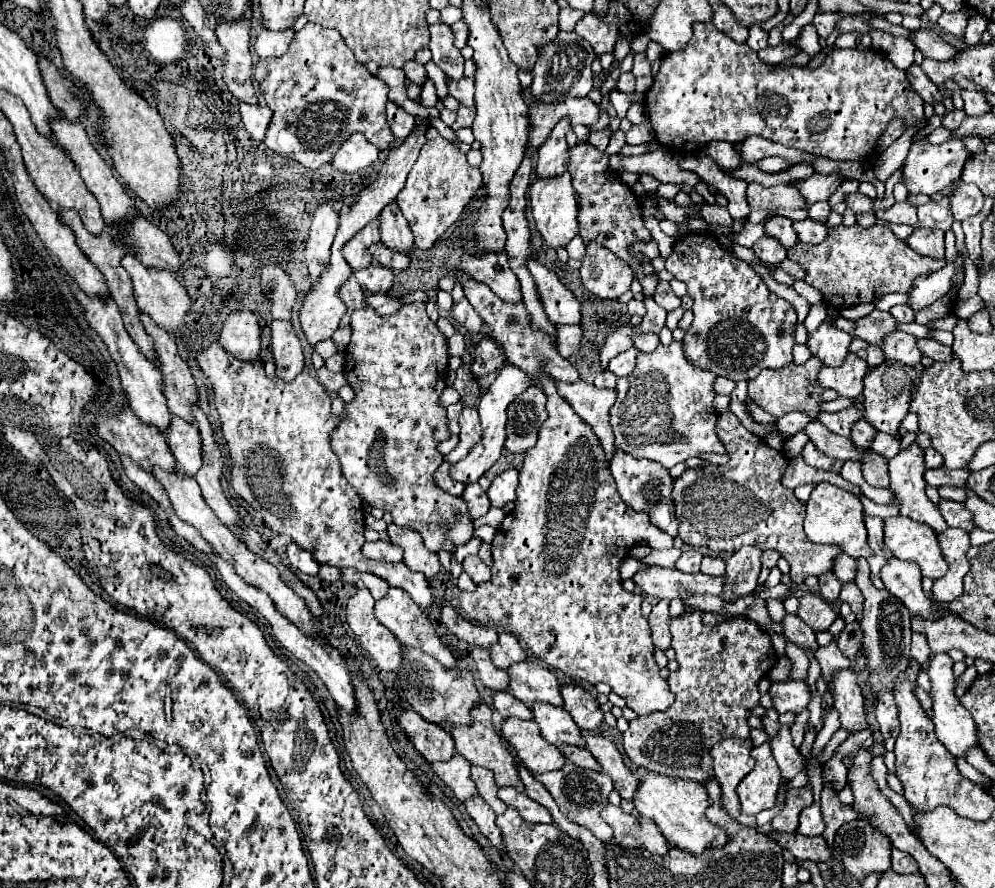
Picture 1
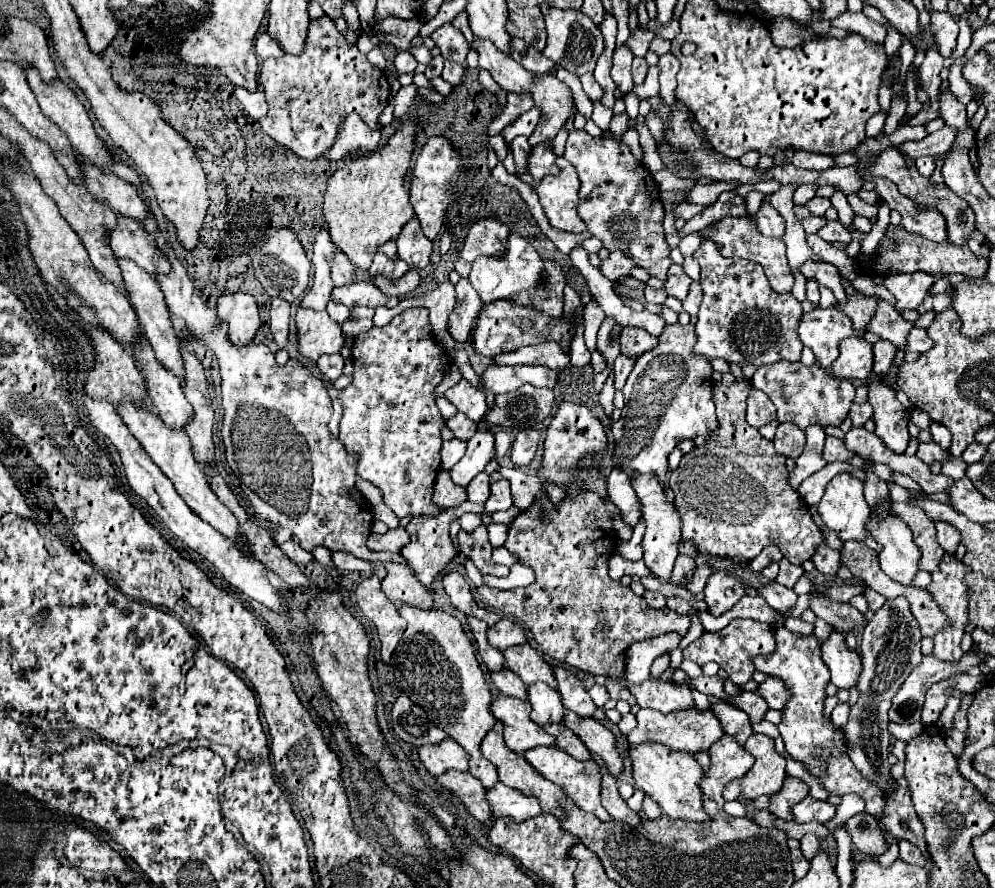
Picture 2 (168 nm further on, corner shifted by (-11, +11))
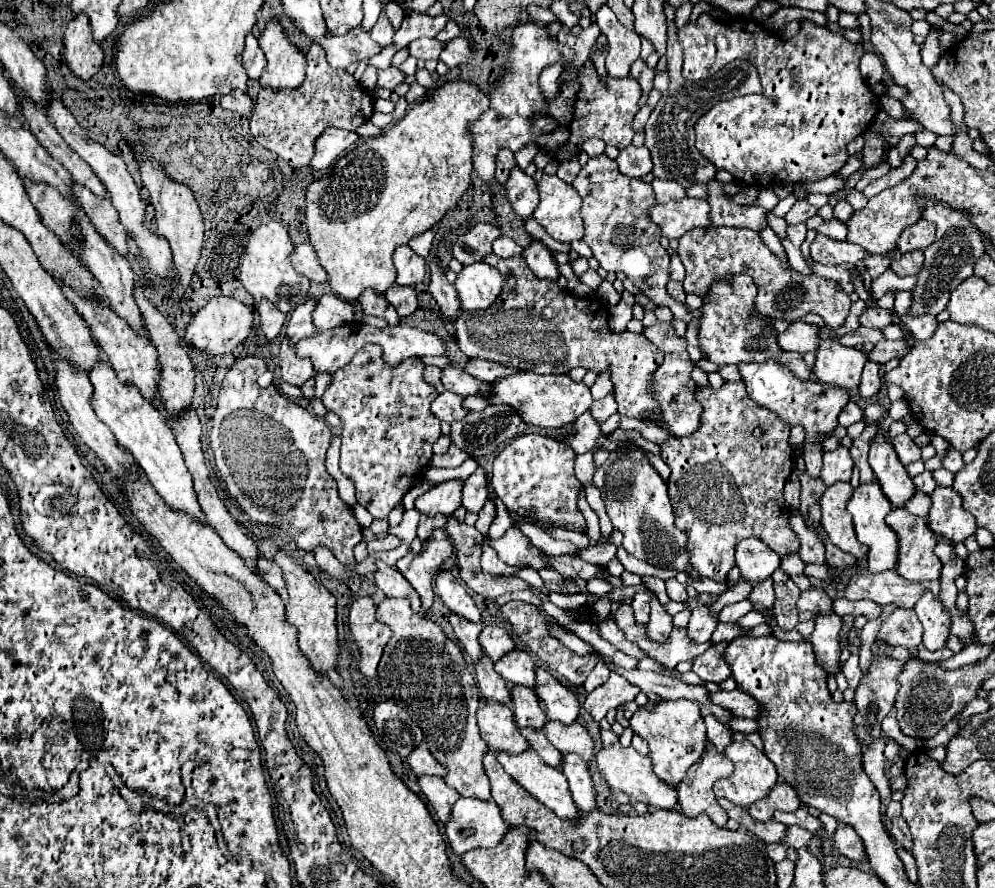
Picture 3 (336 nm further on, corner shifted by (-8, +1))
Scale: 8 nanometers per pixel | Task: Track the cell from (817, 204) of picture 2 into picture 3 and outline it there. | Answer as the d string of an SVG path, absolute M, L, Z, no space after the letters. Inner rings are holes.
M805 198L803 200L797 200L795 206L785 214L785 222L787 224L799 224L799 222L807 222L807 218L815 216L817 214L817 208L811 206Z

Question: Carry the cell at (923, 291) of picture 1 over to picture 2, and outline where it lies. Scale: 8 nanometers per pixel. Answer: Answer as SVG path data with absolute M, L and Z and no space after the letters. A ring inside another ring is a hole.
M894 274L894 278L884 278L884 286L896 296L898 310L916 310L922 300L930 294L934 284L934 274Z

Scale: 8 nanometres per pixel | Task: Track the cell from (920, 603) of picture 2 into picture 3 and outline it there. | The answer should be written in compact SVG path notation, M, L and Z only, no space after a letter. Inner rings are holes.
M893 610L881 624L877 632L877 640L887 642L891 646L905 646L909 650L917 650L921 644L921 628L919 620L915 620L913 610Z

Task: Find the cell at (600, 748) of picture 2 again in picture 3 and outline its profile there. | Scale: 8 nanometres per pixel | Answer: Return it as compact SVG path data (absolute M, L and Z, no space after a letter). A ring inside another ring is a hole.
M547 722L543 726L543 732L547 740L559 750L559 752L575 752L579 754L585 762L593 758L593 740L589 732L579 724L573 722L569 726L559 724L559 722Z

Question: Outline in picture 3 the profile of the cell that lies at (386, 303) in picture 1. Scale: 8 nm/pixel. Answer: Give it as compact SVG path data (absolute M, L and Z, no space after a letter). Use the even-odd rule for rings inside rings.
M325 294L319 300L315 300L313 324L319 330L337 328L341 324L351 324L351 322L353 322L353 306L351 306L351 302L339 300L335 294Z

